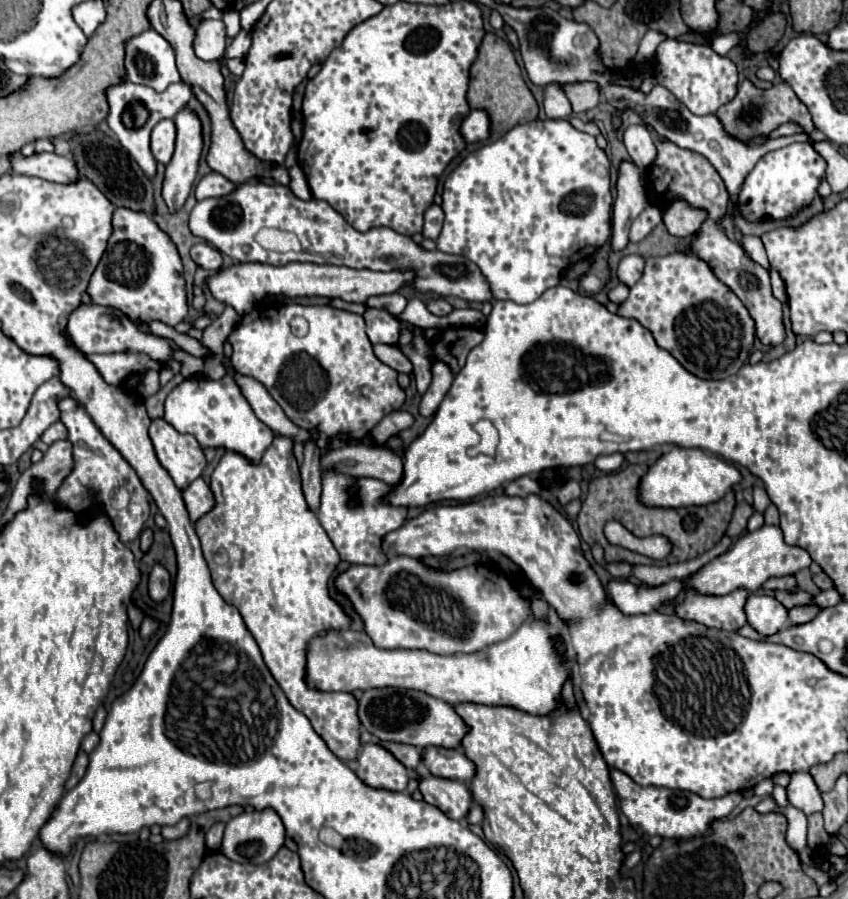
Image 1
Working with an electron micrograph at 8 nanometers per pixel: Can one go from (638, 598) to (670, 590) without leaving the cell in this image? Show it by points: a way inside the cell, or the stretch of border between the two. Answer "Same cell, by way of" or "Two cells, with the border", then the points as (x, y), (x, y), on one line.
Same cell, by way of (654, 595)

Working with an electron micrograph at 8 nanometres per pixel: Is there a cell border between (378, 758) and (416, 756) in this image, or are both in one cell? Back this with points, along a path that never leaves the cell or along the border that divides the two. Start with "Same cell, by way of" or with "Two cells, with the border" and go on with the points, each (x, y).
Two cells, with the border (376, 742), (381, 748), (392, 753), (411, 774)

